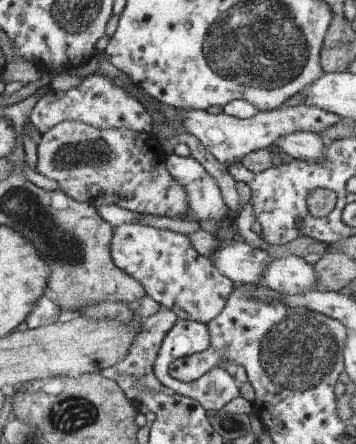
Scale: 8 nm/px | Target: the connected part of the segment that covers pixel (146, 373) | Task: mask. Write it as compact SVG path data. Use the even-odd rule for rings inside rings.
M161 306L158 313L144 320L144 327L133 338L127 355L122 359L124 368L122 368L122 362L118 361L116 366L112 365L112 368L102 369L99 373L114 381L116 372L120 376L123 371L130 374L134 380L140 381L141 385L136 387L156 392L164 391L171 395L173 391L157 380L153 368L161 342L166 333L175 325L176 319L174 312ZM144 383L146 384L143 385Z

